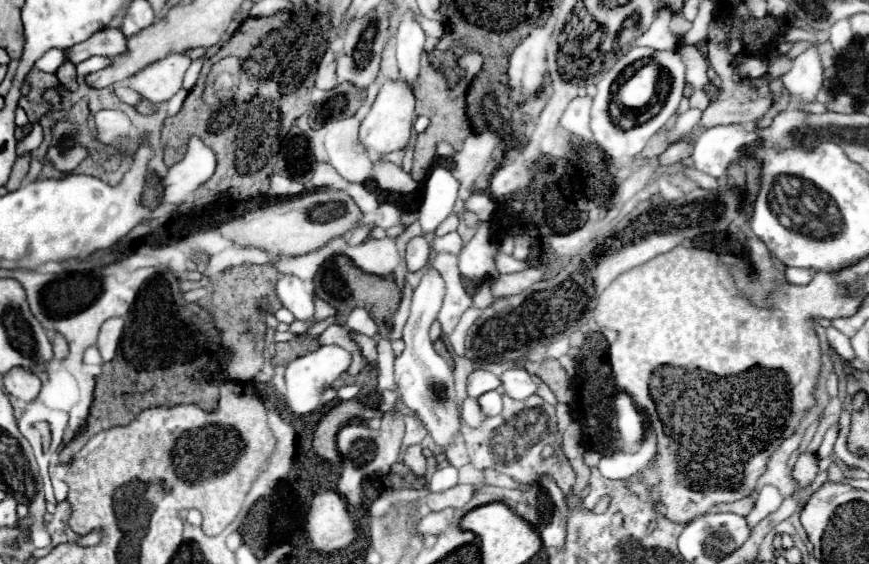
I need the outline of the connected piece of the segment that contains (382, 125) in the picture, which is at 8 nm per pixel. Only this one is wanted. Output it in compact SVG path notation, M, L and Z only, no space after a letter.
M385 81L371 111L361 123L359 129L359 145L371 159L381 159L385 153L403 149L411 139L411 123L413 123L413 107L415 97L401 81Z

